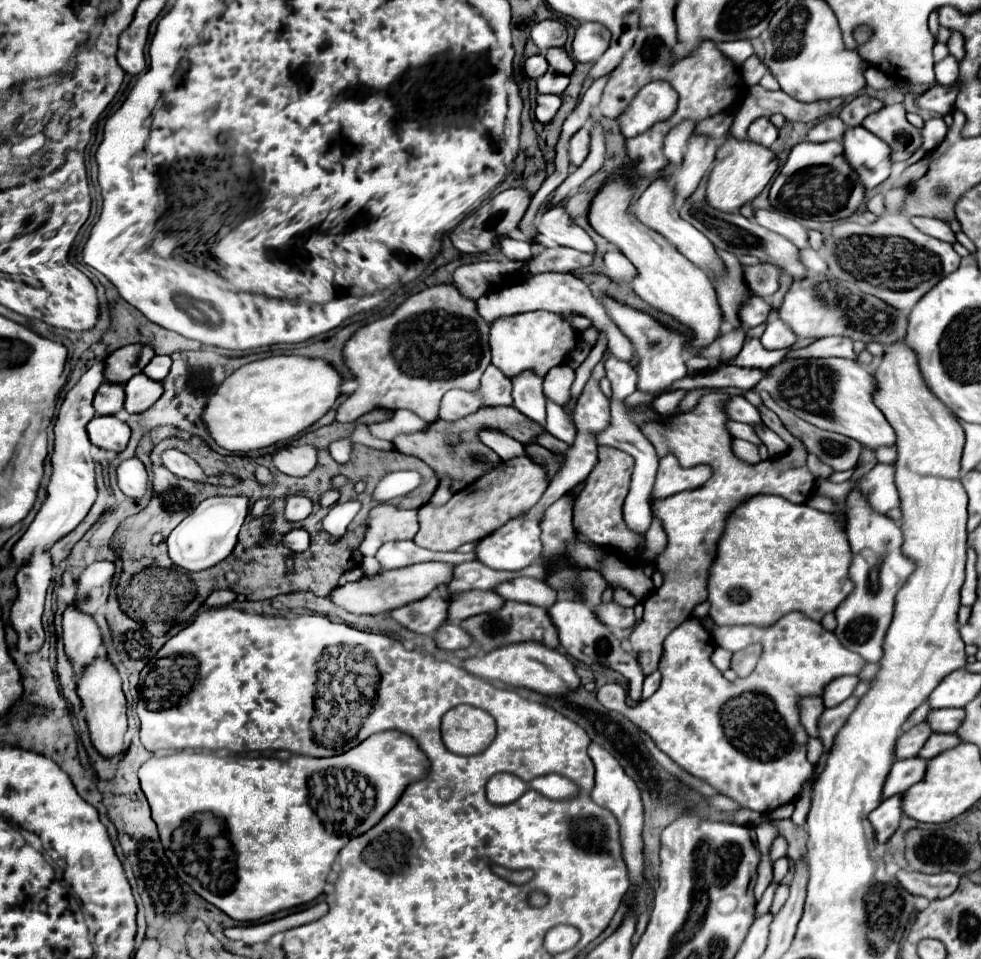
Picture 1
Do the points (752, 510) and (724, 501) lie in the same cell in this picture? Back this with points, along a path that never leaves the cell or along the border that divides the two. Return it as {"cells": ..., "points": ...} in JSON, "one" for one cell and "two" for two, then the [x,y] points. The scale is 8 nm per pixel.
{"cells":"two","points":[[716,556],[717,547],[724,533],[728,518],[736,511],[737,507],[745,504],[752,496],[760,494],[778,495],[794,504],[806,503]]}

